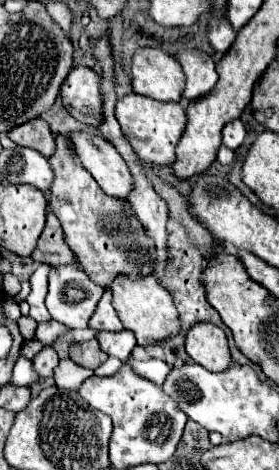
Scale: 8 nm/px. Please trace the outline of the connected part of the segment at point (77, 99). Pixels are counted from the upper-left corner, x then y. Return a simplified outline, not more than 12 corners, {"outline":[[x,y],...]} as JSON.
{"outline":[[75,67],[61,87],[71,117],[99,127],[101,75]]}

